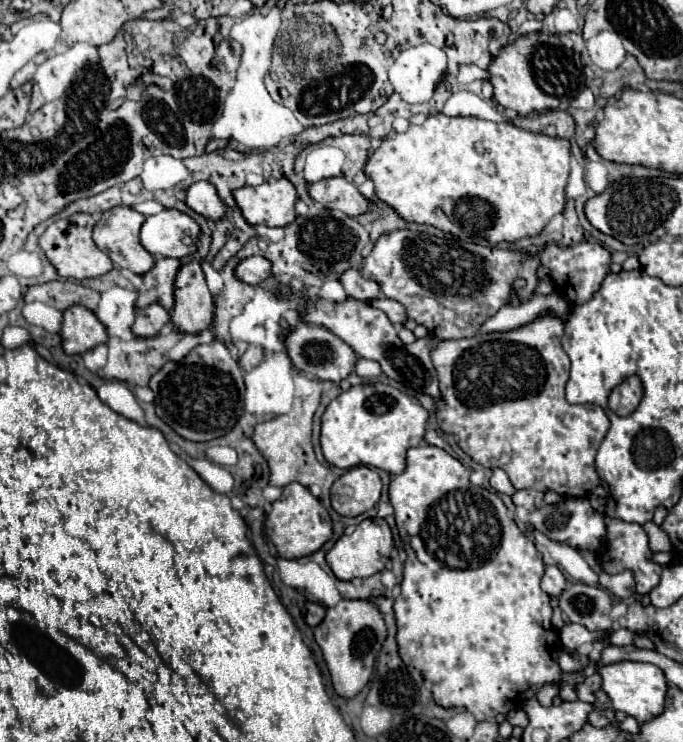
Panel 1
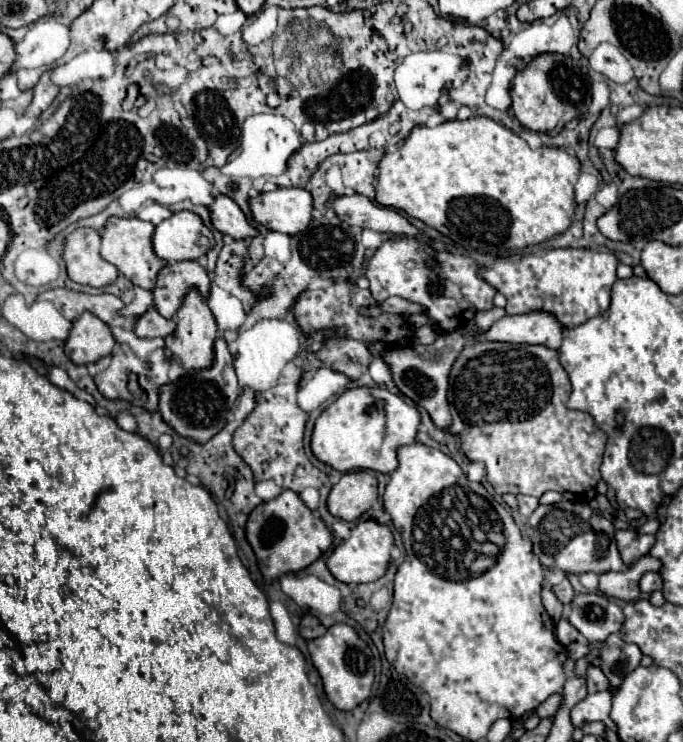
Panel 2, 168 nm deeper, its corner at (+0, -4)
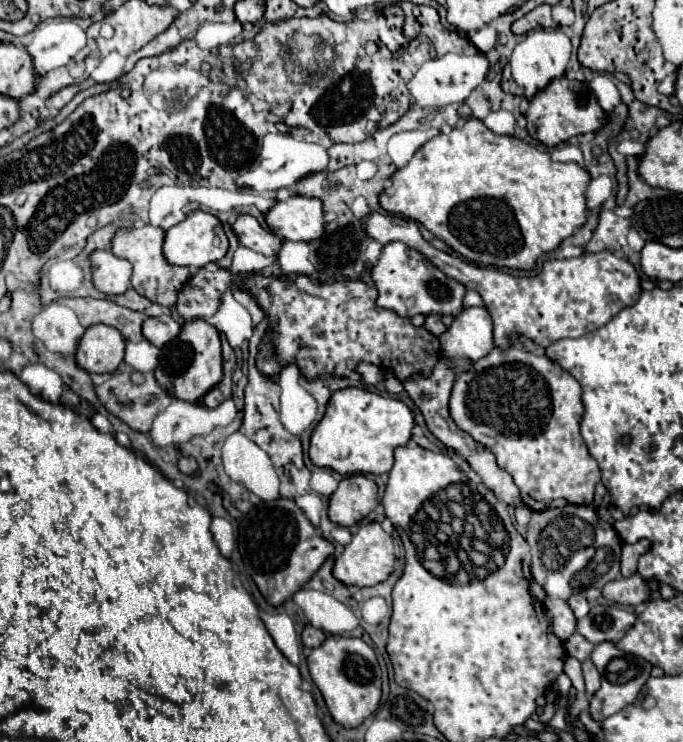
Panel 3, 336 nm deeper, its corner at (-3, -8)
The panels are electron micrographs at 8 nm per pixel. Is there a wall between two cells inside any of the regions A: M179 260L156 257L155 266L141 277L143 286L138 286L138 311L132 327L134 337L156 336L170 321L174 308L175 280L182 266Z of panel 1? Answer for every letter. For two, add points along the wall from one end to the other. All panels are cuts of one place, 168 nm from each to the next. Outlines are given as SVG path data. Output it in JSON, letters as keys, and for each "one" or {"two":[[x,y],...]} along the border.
{"A":{"two":[[138,309],[156,302],[170,312]]}}

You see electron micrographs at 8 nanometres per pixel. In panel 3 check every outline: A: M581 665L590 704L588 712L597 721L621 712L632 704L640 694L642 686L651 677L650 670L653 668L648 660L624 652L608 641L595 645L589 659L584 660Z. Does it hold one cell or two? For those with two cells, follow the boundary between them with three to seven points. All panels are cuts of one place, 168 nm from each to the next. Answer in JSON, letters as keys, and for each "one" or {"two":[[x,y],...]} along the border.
{"A":{"two":[[589,659],[600,675],[599,687],[591,695],[590,699]]}}

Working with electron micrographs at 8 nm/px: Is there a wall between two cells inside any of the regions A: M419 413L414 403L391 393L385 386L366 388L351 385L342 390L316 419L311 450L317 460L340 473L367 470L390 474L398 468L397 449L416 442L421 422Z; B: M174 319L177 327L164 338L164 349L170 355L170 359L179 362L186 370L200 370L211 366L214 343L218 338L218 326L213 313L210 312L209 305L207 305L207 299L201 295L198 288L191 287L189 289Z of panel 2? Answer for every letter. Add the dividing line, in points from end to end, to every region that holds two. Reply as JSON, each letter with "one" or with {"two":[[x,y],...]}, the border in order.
{"A":"one","B":"one"}

